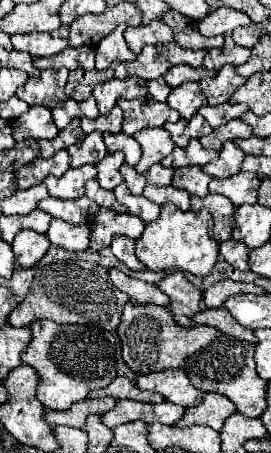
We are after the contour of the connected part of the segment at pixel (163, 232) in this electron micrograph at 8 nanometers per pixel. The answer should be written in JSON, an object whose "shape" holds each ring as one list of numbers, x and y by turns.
{"shape":[[162,204,158,220,146,224,142,236,136,240,138,260,154,272,162,270,184,270,194,276,208,276,218,260,218,242,210,236,214,222,206,210,182,212,174,204]]}

